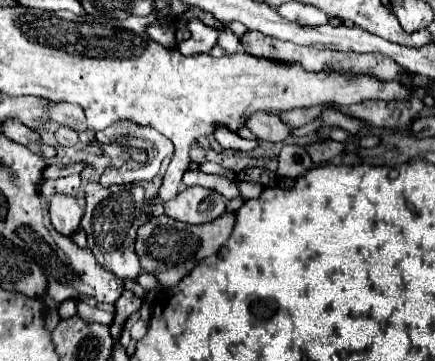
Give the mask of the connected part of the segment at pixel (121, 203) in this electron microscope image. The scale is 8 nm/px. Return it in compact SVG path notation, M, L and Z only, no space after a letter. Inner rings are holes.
M90 181L86 185L86 211L82 217L82 229L90 239L90 251L94 253L96 261L120 279L136 279L140 273L140 265L132 249L136 241L136 209L144 209L144 189L140 183L102 187L100 183Z

